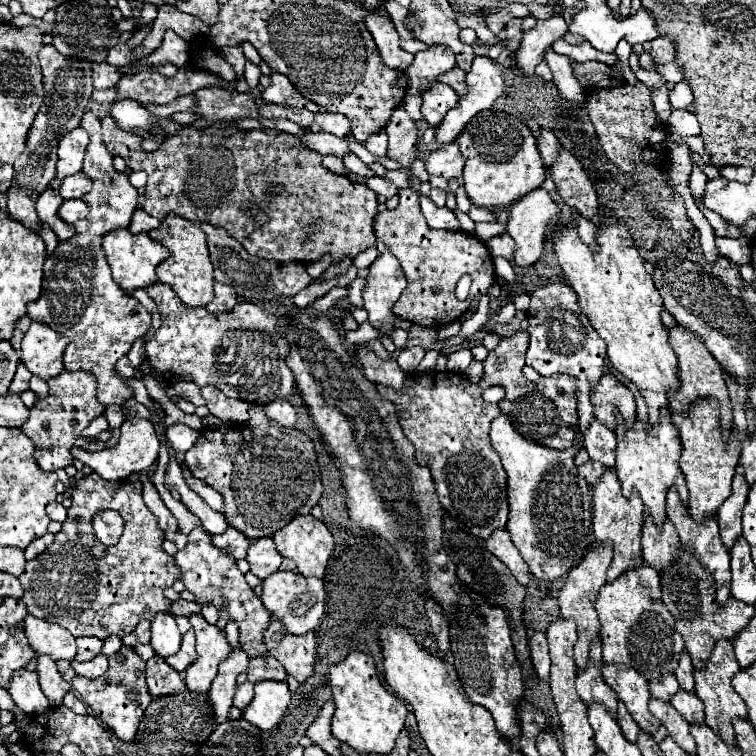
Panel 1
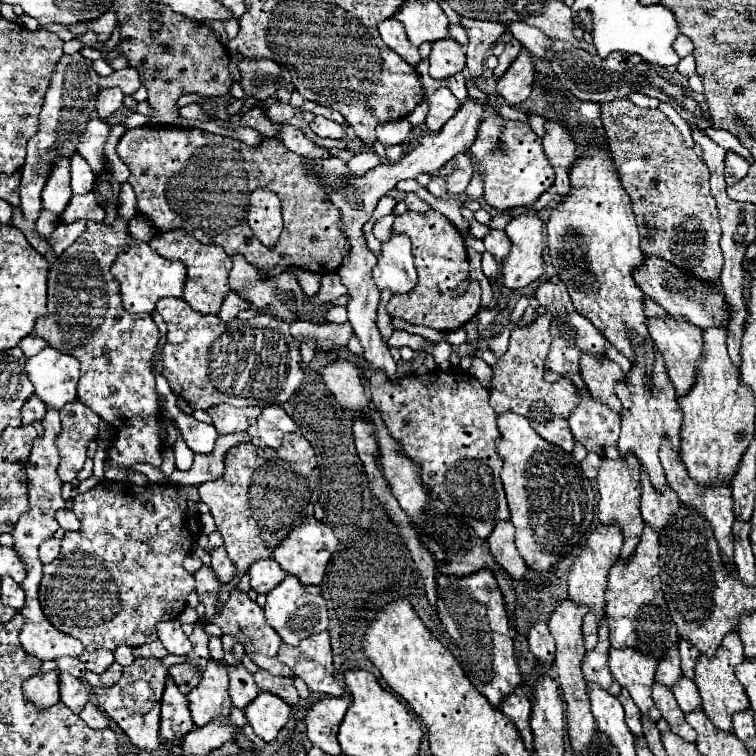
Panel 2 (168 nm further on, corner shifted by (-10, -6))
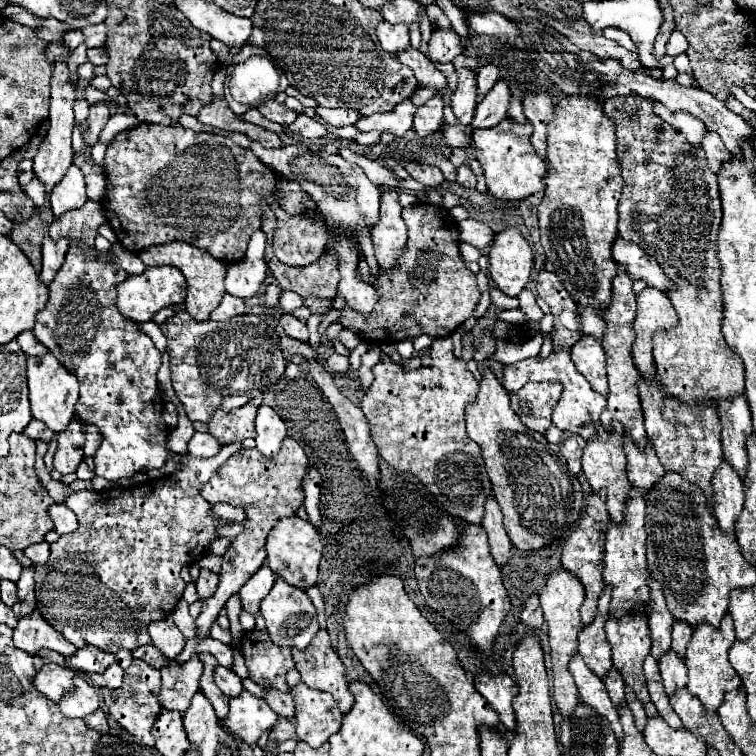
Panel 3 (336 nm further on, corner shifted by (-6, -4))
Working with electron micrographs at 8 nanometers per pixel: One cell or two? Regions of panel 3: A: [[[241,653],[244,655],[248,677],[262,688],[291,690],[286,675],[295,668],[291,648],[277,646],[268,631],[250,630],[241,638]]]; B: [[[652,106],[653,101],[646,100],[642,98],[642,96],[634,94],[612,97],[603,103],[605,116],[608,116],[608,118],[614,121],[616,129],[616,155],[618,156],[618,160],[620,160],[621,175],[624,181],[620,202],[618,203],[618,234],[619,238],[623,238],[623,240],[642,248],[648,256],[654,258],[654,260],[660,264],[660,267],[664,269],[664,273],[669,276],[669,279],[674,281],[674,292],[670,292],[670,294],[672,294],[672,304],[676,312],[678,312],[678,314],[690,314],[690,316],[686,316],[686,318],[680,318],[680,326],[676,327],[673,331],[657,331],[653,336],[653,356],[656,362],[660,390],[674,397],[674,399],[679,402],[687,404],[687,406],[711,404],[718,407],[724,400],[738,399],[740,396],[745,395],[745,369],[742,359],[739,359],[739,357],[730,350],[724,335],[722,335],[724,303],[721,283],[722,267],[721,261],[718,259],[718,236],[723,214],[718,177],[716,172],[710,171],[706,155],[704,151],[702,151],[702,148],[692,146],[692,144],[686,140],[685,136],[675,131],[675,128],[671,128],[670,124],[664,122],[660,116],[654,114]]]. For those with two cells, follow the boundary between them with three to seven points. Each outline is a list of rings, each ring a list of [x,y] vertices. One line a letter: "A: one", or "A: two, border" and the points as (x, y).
A: one
B: one

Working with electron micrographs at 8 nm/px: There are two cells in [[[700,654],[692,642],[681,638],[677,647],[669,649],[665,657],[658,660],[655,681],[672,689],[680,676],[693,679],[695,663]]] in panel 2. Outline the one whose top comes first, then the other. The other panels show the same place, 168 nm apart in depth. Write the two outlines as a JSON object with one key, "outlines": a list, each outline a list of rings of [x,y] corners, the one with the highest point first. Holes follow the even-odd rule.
{"outlines":[[[[685,638],[679,640],[679,658],[681,660],[681,672],[683,676],[693,679],[695,676],[695,663],[700,652],[692,642]]],[[[673,647],[658,660],[655,672],[655,681],[664,684],[667,688],[671,688],[682,675],[681,660],[679,658],[679,647]]]]}

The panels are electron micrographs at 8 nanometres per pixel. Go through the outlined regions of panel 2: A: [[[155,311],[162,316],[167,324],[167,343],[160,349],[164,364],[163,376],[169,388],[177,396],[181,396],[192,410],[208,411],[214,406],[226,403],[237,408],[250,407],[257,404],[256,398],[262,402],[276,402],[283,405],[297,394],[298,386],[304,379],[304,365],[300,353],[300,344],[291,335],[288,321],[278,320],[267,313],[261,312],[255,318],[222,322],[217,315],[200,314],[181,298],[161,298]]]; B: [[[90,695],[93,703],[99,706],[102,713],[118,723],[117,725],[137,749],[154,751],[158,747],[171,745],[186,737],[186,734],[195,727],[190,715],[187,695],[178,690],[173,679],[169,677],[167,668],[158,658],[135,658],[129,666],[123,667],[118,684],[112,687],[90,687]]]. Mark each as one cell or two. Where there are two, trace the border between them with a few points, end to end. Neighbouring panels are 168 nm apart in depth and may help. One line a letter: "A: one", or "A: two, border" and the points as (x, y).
A: one
B: two, border (168, 676), (160, 701), (158, 738), (162, 745)

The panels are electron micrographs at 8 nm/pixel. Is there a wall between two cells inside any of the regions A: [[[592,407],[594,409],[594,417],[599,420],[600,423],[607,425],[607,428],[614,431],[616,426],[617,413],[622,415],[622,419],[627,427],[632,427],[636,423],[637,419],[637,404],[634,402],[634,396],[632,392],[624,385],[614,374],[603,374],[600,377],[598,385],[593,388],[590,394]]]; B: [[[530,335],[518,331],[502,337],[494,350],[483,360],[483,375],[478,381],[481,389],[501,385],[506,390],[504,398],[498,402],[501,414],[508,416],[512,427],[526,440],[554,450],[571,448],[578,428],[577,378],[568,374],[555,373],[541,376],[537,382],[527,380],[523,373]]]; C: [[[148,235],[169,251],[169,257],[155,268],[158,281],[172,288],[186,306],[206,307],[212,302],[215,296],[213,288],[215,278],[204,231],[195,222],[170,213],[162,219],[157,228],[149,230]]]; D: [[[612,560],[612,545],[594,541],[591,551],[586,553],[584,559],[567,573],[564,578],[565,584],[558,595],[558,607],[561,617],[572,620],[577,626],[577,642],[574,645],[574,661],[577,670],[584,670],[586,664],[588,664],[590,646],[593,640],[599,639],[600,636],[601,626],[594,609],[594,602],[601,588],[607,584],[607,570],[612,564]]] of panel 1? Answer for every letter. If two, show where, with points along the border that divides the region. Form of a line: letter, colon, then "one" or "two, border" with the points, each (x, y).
A: one
B: one
C: one
D: one

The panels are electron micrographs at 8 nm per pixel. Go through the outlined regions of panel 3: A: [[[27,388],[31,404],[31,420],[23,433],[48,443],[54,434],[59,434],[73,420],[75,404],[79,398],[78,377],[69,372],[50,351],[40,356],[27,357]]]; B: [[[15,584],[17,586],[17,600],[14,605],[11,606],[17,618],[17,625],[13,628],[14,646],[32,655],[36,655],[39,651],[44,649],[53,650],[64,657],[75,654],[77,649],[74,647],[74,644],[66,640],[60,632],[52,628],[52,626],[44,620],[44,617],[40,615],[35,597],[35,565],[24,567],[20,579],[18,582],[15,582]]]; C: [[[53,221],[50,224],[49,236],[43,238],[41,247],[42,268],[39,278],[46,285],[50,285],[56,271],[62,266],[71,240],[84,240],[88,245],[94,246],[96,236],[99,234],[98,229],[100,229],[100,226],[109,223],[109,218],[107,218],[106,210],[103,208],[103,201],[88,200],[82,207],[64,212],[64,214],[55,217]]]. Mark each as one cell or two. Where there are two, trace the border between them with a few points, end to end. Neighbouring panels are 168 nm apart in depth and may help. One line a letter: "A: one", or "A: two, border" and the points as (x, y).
A: two, border (31, 417), (39, 419), (55, 432)
B: one
C: two, border (49, 237), (65, 236), (70, 241)

